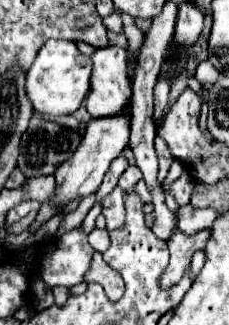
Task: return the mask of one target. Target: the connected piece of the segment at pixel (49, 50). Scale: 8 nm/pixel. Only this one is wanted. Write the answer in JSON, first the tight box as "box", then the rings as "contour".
{"box":[26,39,92,117],"contour":[[[60,39],[46,41],[26,73],[26,97],[32,103],[34,111],[40,115],[50,117],[72,115],[78,111],[90,89],[88,85],[90,71],[92,71],[90,57],[80,53],[74,41],[60,41]]]}

